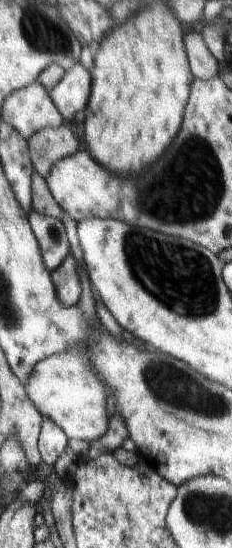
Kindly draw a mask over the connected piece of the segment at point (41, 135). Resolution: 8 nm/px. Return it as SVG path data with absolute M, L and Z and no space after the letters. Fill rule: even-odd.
M66 126L38 129L27 138L29 154L34 171L43 178L60 159L70 157L78 151L80 141Z

